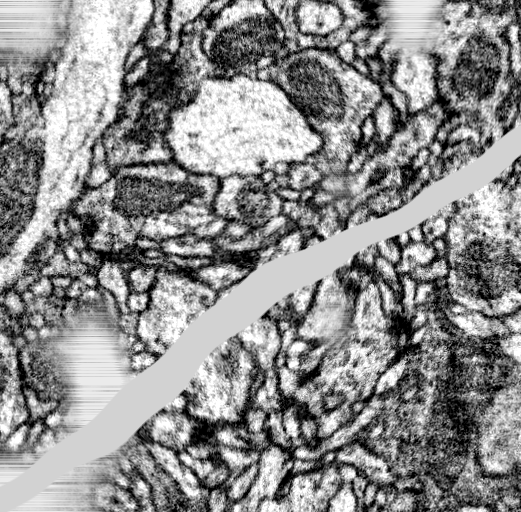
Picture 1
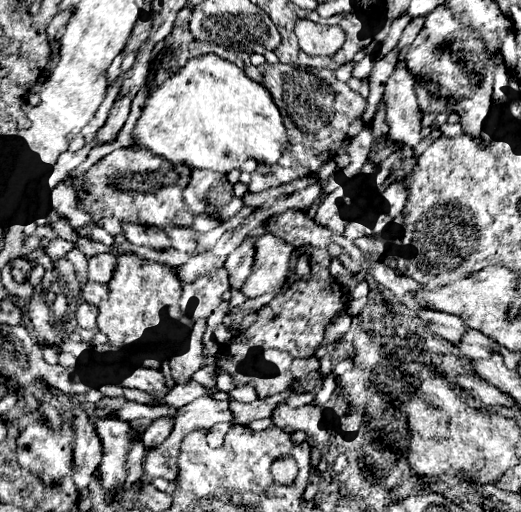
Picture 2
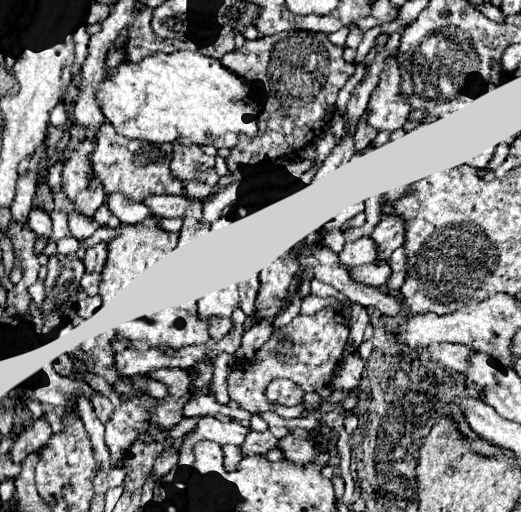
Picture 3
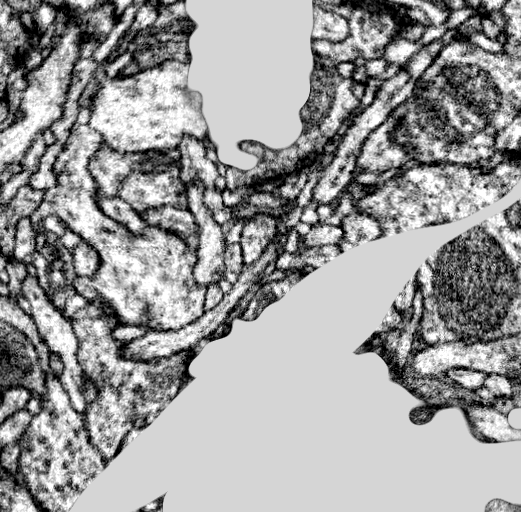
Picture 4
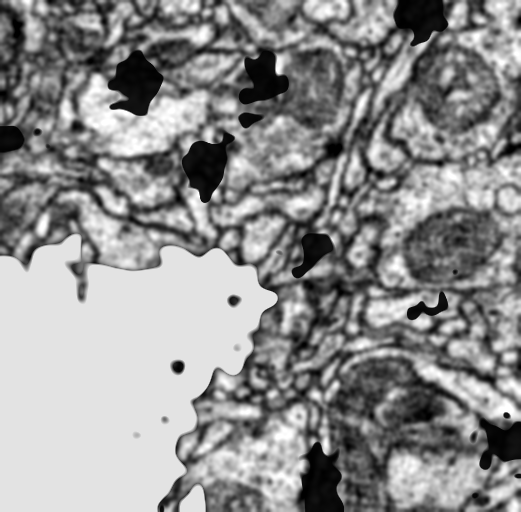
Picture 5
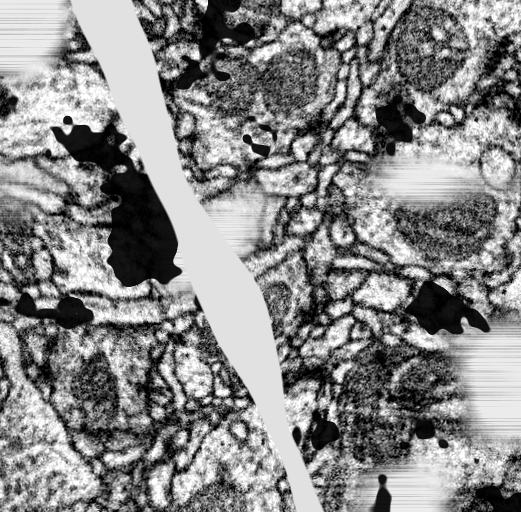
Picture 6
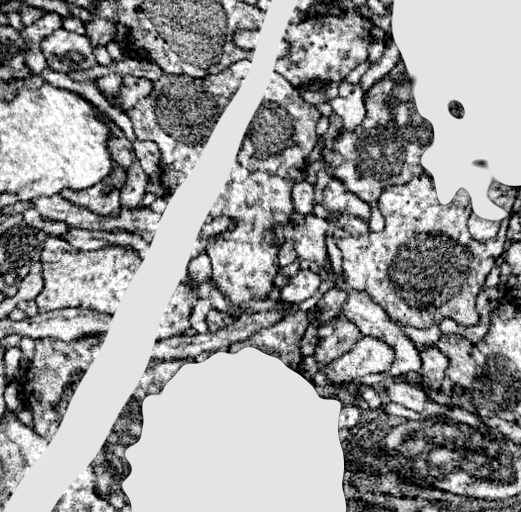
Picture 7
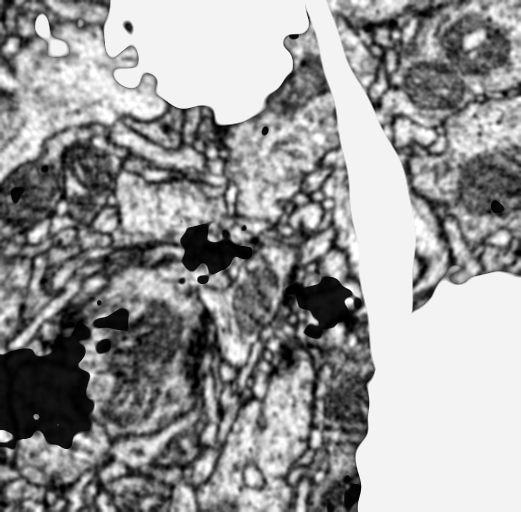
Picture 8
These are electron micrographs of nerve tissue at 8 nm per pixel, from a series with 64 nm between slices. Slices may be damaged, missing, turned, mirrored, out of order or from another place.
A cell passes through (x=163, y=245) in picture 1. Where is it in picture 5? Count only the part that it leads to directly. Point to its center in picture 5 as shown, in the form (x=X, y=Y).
(x=113, y=201)

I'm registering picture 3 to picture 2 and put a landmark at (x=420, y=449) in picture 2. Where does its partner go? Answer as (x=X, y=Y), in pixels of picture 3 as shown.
(x=435, y=484)

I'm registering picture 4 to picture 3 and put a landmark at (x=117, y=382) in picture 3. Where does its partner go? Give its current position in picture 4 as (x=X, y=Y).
(x=112, y=371)

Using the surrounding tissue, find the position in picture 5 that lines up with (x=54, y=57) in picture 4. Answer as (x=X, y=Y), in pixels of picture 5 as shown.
(x=50, y=56)

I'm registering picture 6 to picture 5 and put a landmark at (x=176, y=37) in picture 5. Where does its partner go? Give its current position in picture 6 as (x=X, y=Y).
(x=155, y=18)

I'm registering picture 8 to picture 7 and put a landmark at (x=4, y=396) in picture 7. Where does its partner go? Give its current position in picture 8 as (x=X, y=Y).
(x=42, y=328)

